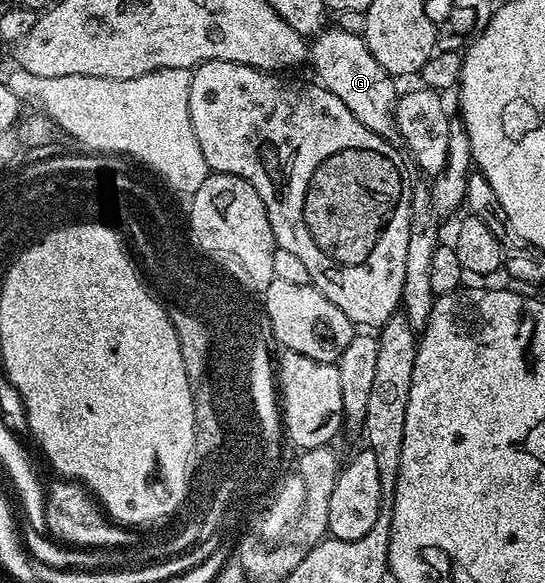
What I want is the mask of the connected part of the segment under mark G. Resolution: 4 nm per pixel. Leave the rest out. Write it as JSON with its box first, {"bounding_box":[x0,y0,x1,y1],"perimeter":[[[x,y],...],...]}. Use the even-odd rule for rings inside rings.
{"bounding_box":[307,26,399,142],"perimeter":[[[336,26],[326,27],[312,37],[307,56],[311,64],[313,60],[313,68],[318,76],[316,79],[321,87],[335,94],[335,98],[339,98],[339,102],[343,102],[343,106],[347,106],[347,110],[351,110],[351,114],[355,114],[355,118],[367,126],[367,130],[390,142],[398,139],[393,109],[397,107],[399,91],[393,85],[396,84],[394,77],[385,72],[379,62],[375,62],[365,44],[364,35],[356,36]]]}

